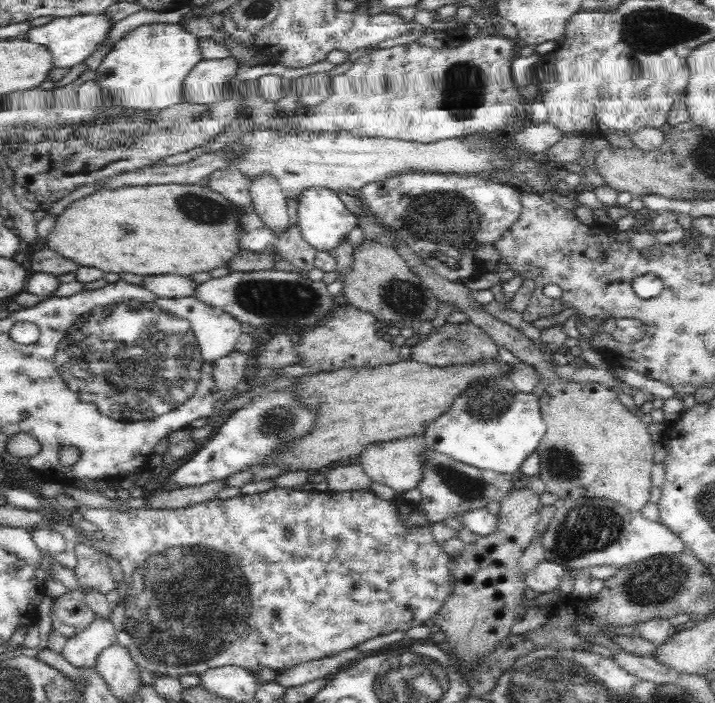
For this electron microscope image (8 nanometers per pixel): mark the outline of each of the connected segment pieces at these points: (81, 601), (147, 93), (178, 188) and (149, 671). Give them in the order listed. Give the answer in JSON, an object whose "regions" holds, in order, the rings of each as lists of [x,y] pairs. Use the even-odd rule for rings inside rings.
{"regions":[[[[79,590],[58,595],[51,607],[50,618],[53,630],[67,639],[80,634],[95,620],[93,610],[86,604],[85,594]]],[[[142,24],[112,44],[95,70],[97,84],[102,90],[110,91],[108,98],[118,107],[166,110],[183,101],[182,82],[193,66],[203,59],[197,40],[182,24]]],[[[155,184],[126,185],[114,190],[100,190],[71,202],[56,218],[56,223],[45,237],[45,247],[68,258],[80,266],[100,268],[106,274],[178,274],[188,276],[194,272],[208,272],[216,266],[224,266],[227,260],[240,251],[240,220],[237,206],[205,184]],[[212,216],[224,220],[220,226],[212,226]]],[[[269,489],[266,492],[262,492],[260,494],[252,494],[252,496],[234,496],[234,498],[228,498],[228,500],[218,500],[218,499],[210,499],[205,502],[192,505],[186,508],[178,508],[178,509],[146,509],[145,507],[138,509],[112,509],[111,507],[102,507],[102,508],[78,508],[76,511],[77,517],[84,518],[89,520],[90,522],[94,522],[96,524],[97,530],[103,534],[103,537],[98,540],[94,538],[92,535],[83,536],[81,534],[77,534],[74,531],[69,531],[67,533],[67,541],[71,544],[71,546],[76,546],[78,543],[85,544],[86,546],[91,546],[100,553],[102,556],[111,558],[120,564],[120,570],[122,570],[122,574],[124,576],[124,581],[119,588],[119,602],[118,606],[112,607],[113,612],[111,616],[111,623],[114,625],[114,628],[117,632],[117,641],[118,644],[126,647],[128,649],[131,661],[136,665],[136,668],[139,670],[140,681],[142,684],[146,682],[149,684],[151,682],[151,678],[154,676],[167,676],[168,678],[177,678],[180,680],[182,676],[186,676],[186,674],[197,674],[200,675],[202,672],[206,672],[208,669],[216,669],[222,666],[228,665],[238,665],[246,668],[246,670],[250,671],[252,674],[257,674],[257,672],[264,668],[264,666],[270,666],[275,671],[279,671],[280,669],[292,668],[297,664],[302,664],[303,662],[308,662],[311,660],[316,660],[325,656],[332,656],[333,654],[338,654],[343,650],[348,650],[350,648],[355,648],[358,645],[362,644],[365,640],[369,638],[374,638],[386,633],[391,633],[394,631],[402,631],[404,632],[406,629],[416,626],[416,624],[423,624],[428,619],[432,618],[433,614],[437,612],[438,609],[444,605],[446,595],[449,593],[449,590],[453,588],[453,578],[450,576],[450,567],[448,567],[448,558],[440,552],[440,546],[434,542],[432,535],[430,534],[430,522],[428,518],[425,517],[424,510],[420,510],[416,504],[410,508],[408,506],[408,502],[405,500],[396,500],[396,506],[392,504],[392,502],[384,502],[384,500],[380,500],[380,498],[371,490],[350,490],[348,492],[299,492],[292,489]],[[408,520],[412,520],[412,542],[390,542],[390,540],[402,540],[402,538],[408,538],[404,532],[408,532],[408,530],[404,530],[406,528],[406,524],[408,524]]]]}

